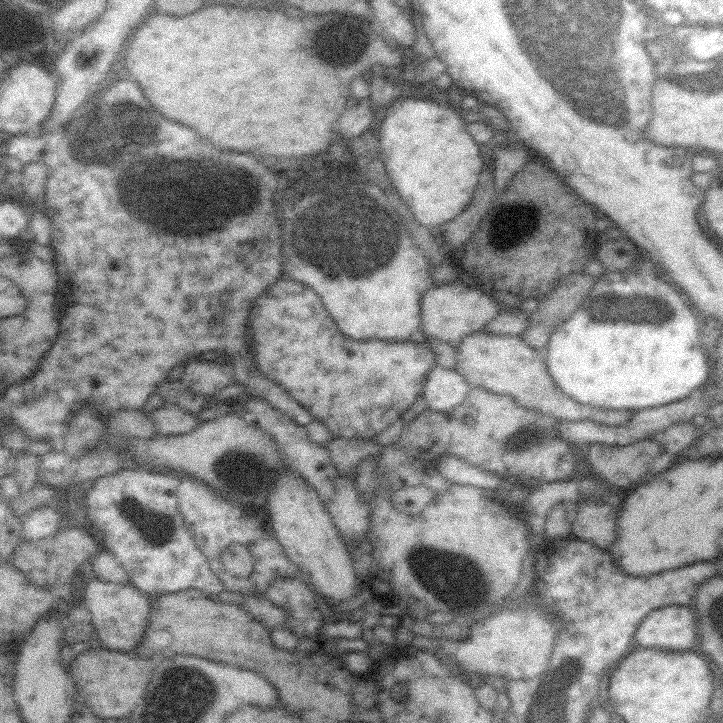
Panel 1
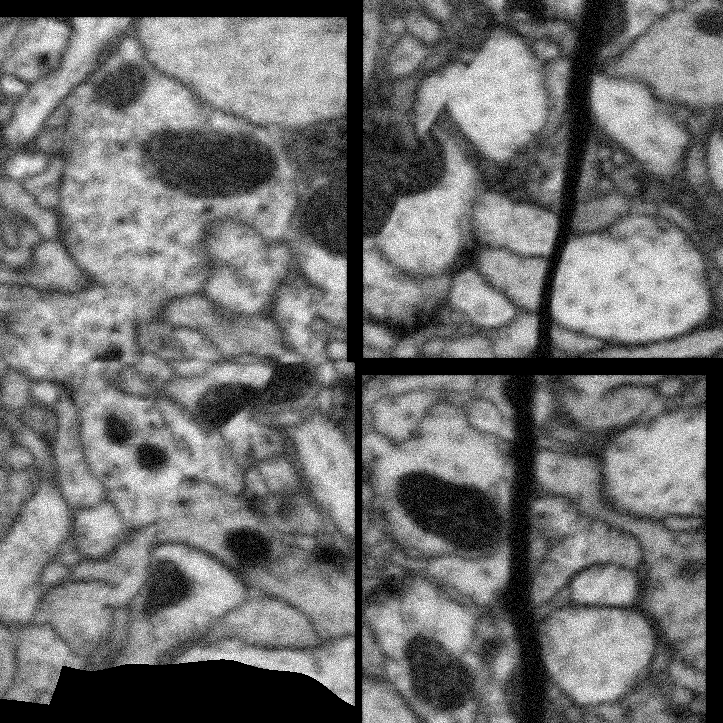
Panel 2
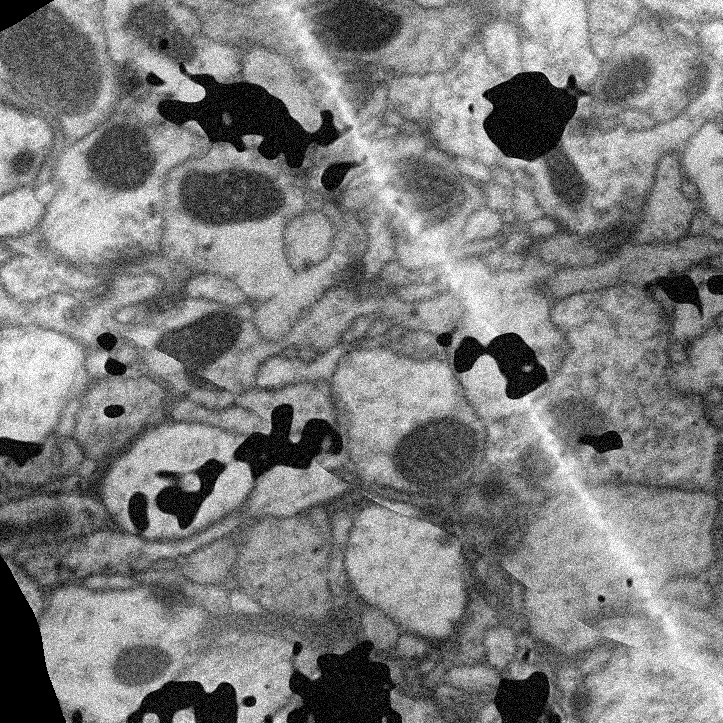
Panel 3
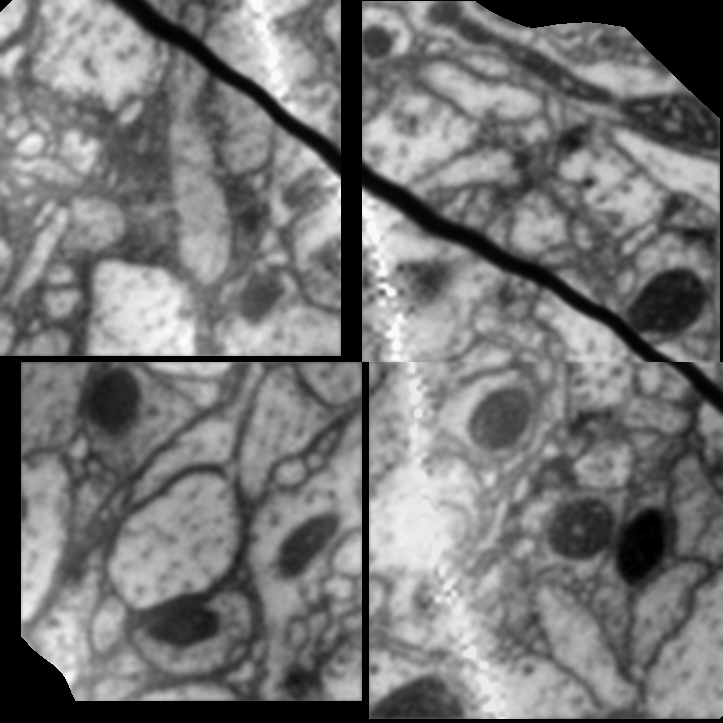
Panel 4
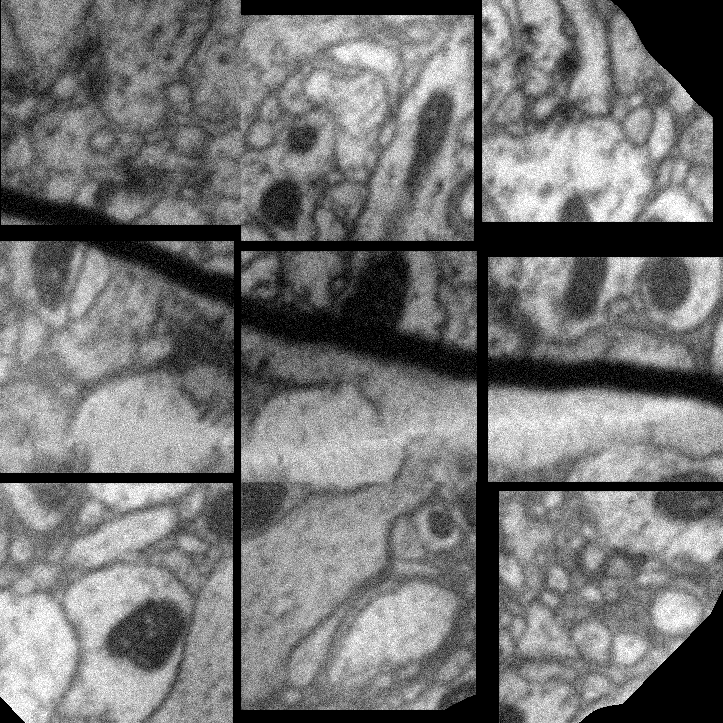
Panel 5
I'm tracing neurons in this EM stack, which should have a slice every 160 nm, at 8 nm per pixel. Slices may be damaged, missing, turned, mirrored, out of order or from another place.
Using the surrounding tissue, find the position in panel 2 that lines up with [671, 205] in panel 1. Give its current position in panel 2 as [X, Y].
[683, 144]

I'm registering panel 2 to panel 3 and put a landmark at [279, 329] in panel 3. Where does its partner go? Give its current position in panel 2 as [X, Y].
[479, 347]

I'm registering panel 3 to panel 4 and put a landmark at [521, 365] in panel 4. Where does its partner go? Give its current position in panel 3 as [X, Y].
[467, 205]

